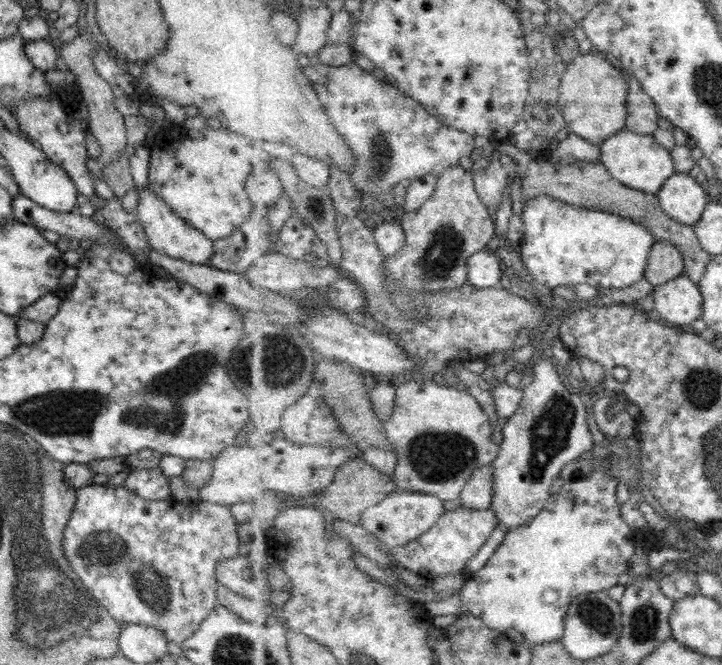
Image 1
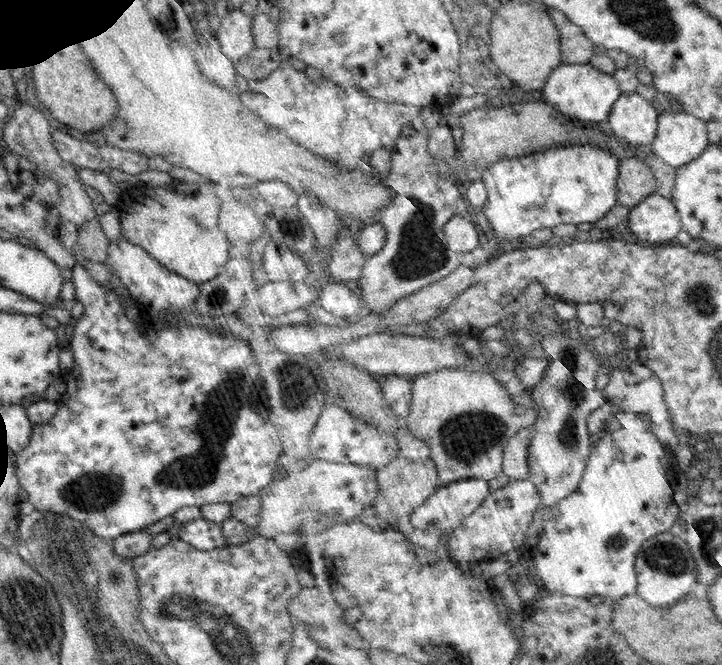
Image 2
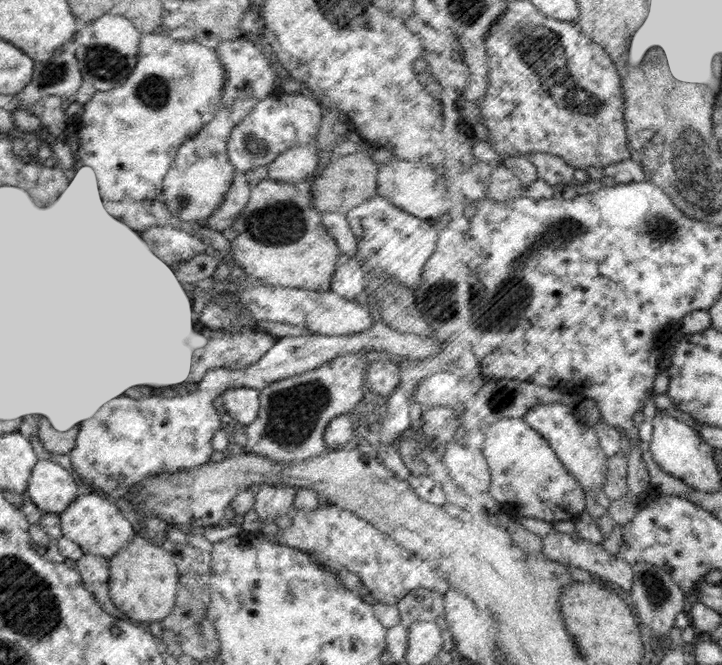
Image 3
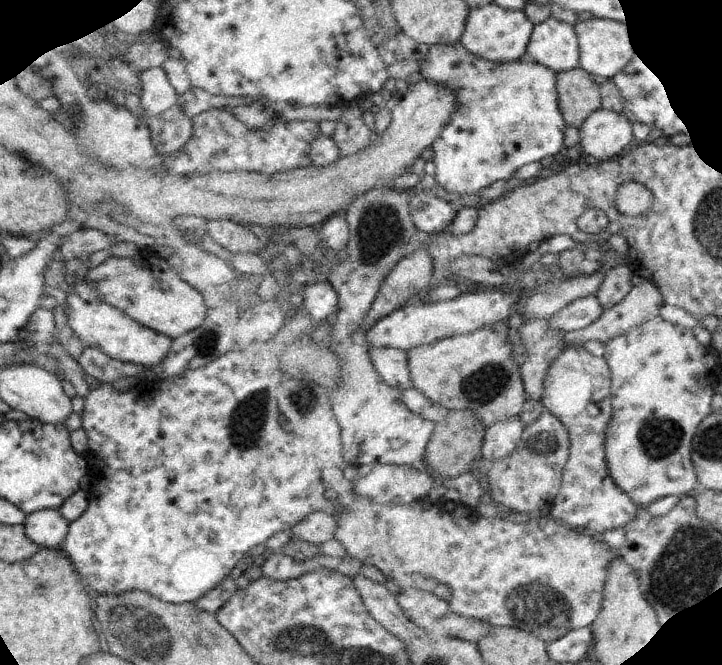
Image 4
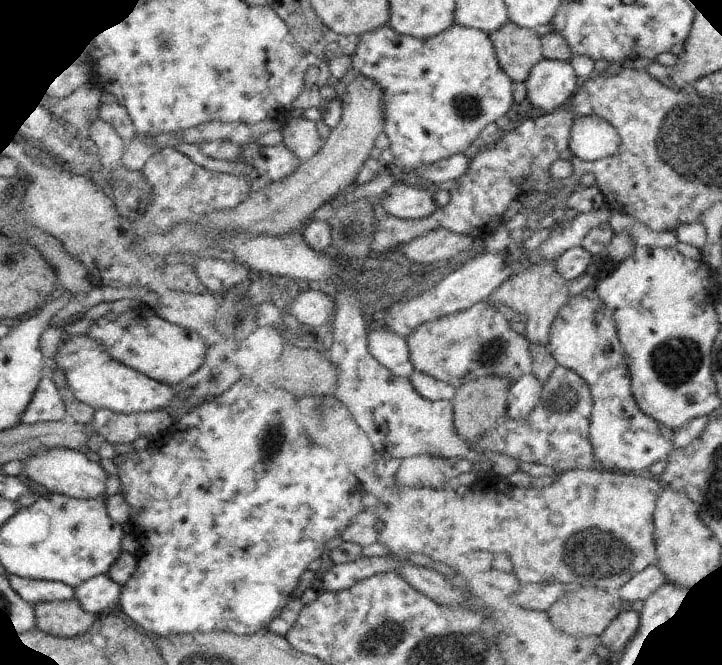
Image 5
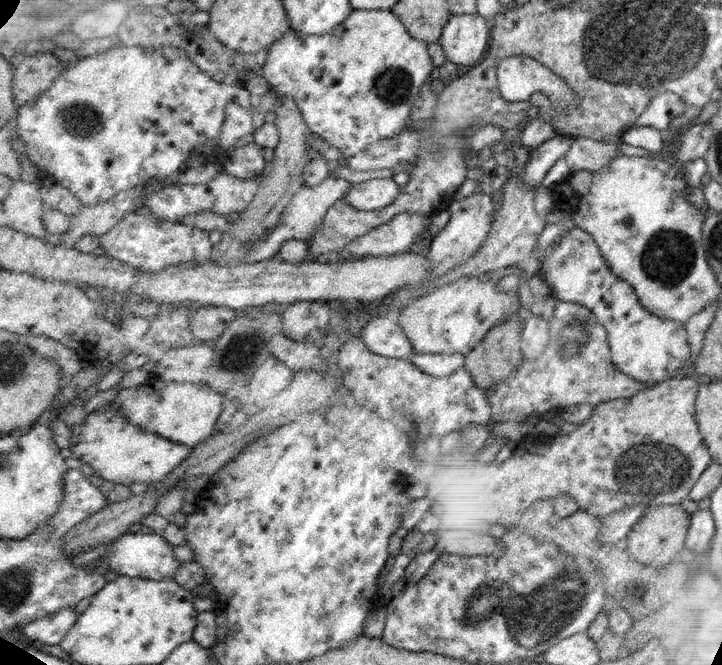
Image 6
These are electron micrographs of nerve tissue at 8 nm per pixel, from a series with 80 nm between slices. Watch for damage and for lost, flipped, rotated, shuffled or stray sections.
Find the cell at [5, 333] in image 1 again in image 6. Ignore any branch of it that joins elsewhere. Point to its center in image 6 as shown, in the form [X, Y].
[185, 663]

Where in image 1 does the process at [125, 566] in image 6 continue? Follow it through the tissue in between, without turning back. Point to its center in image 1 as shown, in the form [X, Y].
[48, 185]

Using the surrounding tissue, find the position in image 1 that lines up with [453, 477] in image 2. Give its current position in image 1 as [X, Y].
[411, 487]

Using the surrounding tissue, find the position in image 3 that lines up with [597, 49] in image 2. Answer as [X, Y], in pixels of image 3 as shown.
[74, 563]

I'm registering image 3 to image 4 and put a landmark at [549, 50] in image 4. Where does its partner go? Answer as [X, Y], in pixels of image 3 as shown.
[58, 485]

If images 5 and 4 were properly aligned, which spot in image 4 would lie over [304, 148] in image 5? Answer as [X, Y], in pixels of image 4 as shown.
[350, 140]

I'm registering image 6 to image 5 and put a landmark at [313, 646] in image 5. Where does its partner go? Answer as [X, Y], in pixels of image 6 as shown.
[412, 646]

